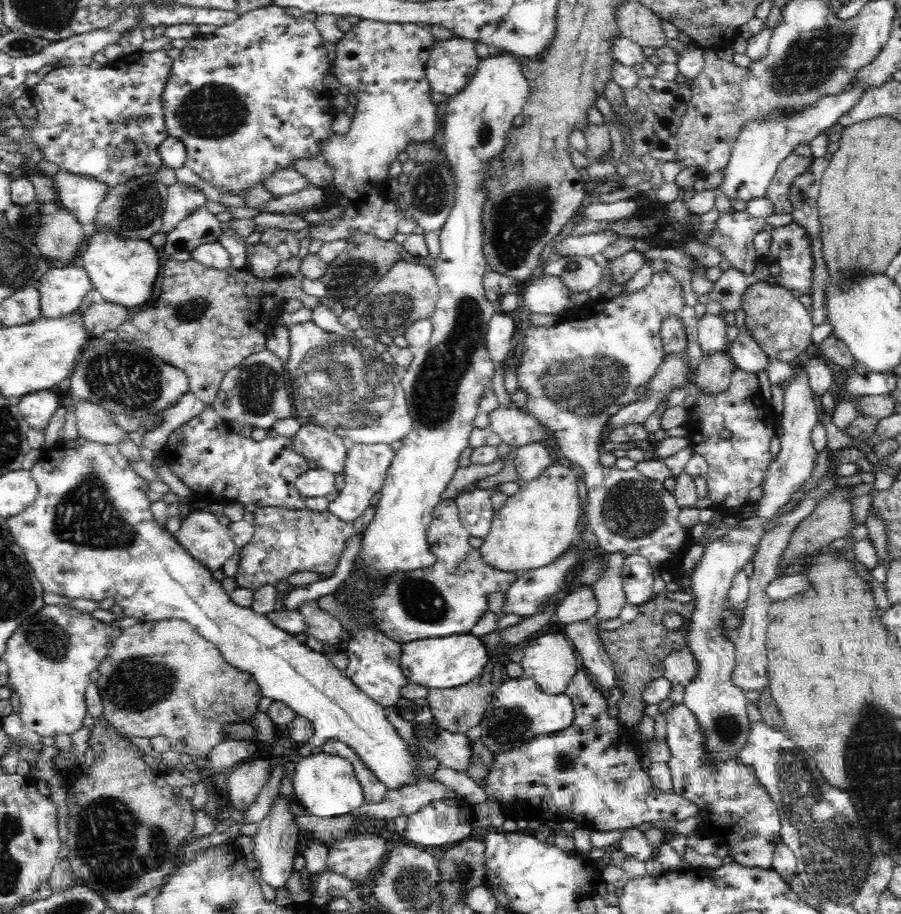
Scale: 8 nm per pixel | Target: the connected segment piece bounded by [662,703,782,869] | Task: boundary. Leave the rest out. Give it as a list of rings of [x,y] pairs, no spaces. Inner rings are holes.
[[[678,704],[668,709],[662,716],[666,719],[666,734],[664,741],[668,743],[670,757],[668,766],[672,775],[673,792],[688,799],[700,808],[700,820],[704,820],[702,830],[706,830],[706,837],[714,838],[719,847],[730,846],[730,854],[736,863],[745,867],[770,869],[776,845],[782,842],[781,822],[776,803],[760,784],[753,768],[742,764],[735,756],[728,760],[712,761],[707,756],[706,736],[699,728],[695,714],[684,704]]]

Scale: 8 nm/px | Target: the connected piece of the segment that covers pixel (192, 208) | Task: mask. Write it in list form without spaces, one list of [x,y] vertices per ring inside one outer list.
[[[176,181],[167,190],[166,208],[163,213],[161,232],[169,233],[191,216],[196,210],[205,207],[206,195],[186,183]]]

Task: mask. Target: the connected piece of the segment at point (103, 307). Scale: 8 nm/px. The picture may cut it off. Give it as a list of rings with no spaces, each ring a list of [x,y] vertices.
[[[104,298],[95,301],[82,314],[88,337],[102,337],[106,330],[116,330],[128,318],[128,309],[120,304],[109,303]]]

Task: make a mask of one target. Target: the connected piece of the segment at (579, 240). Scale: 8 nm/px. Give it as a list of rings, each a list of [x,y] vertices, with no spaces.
[[[596,232],[585,235],[572,235],[566,237],[555,247],[555,253],[552,257],[558,256],[594,256],[608,248],[610,244],[616,242],[620,235],[616,232]]]

